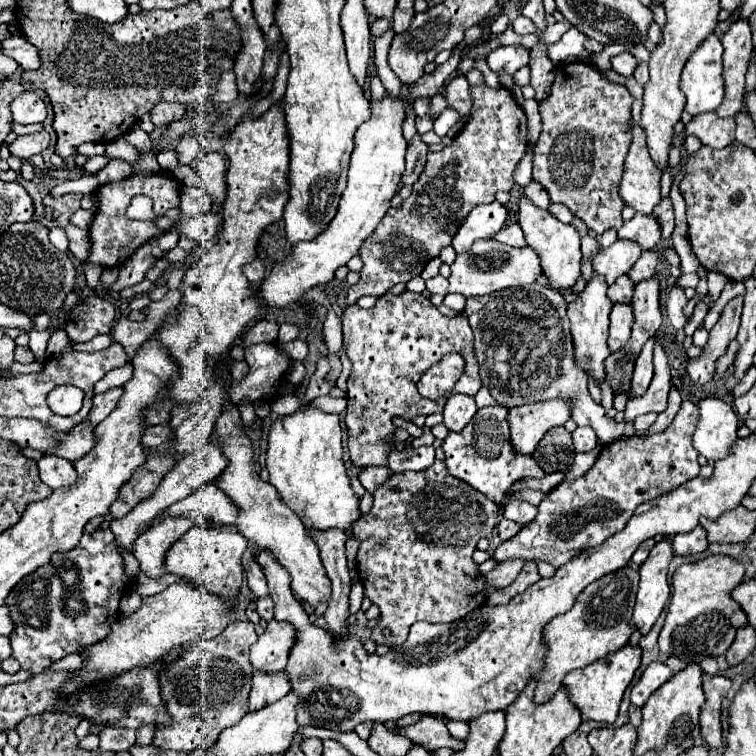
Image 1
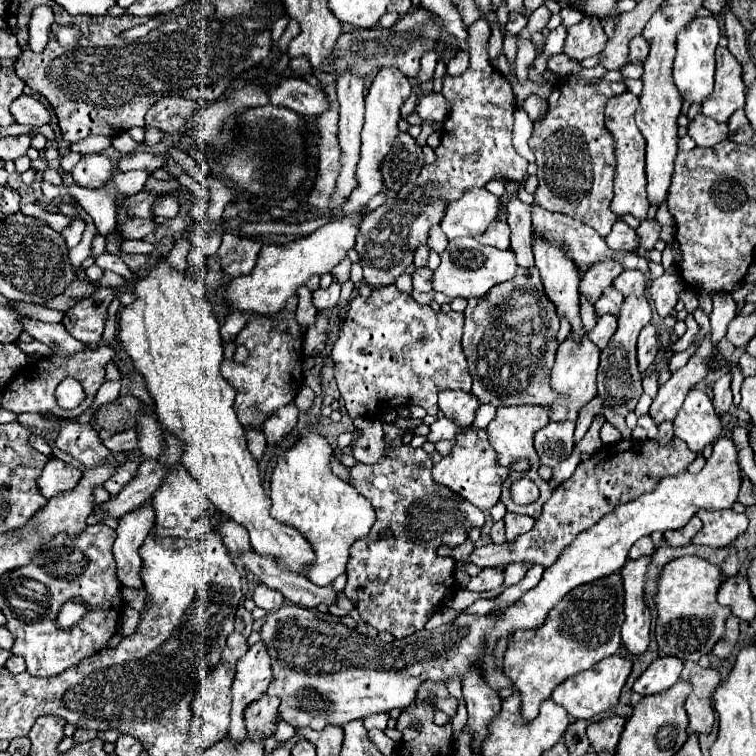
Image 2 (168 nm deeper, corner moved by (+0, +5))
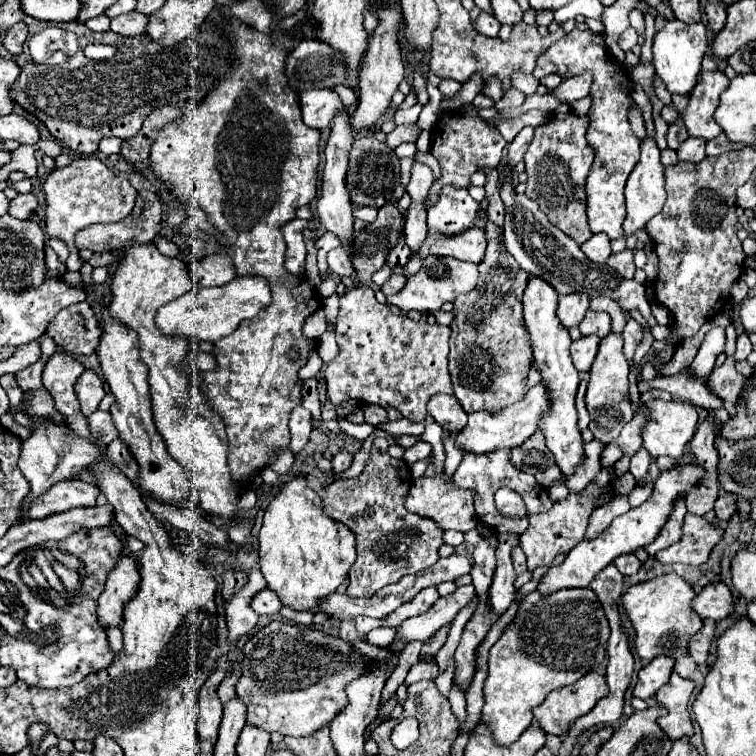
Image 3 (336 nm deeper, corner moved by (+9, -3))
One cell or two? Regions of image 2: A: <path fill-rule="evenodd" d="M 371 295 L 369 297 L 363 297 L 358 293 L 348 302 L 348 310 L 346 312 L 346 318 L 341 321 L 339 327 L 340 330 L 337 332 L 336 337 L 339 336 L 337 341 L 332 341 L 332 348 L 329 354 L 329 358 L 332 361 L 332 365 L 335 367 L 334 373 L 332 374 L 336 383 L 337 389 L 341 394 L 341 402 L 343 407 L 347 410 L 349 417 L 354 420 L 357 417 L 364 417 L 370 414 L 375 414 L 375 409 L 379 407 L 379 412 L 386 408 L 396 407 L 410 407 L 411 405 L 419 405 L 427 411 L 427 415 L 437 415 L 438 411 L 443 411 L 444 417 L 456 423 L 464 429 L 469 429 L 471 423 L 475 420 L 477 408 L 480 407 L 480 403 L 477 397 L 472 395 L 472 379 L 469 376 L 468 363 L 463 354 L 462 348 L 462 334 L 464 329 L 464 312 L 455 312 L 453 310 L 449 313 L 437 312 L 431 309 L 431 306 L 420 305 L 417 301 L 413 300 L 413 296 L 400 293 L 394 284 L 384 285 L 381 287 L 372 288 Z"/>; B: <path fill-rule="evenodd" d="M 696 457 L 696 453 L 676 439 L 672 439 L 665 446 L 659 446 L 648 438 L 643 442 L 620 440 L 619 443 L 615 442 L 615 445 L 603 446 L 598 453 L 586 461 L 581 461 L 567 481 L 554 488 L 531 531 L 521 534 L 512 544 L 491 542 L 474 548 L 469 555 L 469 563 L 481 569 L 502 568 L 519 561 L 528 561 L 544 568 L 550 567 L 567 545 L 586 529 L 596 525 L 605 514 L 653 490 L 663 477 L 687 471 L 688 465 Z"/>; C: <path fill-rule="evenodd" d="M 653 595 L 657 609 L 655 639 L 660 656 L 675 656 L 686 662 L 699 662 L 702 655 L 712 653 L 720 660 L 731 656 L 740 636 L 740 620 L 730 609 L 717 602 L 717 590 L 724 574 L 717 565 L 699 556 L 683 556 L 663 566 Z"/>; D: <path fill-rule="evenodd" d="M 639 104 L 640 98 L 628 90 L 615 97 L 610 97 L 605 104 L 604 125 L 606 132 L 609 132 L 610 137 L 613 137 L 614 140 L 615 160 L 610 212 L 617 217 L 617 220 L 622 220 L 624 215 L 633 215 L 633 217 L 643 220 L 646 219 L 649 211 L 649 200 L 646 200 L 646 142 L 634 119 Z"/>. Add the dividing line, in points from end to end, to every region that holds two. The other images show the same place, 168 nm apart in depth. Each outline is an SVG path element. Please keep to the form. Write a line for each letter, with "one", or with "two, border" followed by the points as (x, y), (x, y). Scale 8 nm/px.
A: two, border (469, 392), (444, 388), (437, 395), (437, 404), (440, 410)
B: one
C: two, border (731, 614), (725, 620), (724, 633), (710, 652)
D: one

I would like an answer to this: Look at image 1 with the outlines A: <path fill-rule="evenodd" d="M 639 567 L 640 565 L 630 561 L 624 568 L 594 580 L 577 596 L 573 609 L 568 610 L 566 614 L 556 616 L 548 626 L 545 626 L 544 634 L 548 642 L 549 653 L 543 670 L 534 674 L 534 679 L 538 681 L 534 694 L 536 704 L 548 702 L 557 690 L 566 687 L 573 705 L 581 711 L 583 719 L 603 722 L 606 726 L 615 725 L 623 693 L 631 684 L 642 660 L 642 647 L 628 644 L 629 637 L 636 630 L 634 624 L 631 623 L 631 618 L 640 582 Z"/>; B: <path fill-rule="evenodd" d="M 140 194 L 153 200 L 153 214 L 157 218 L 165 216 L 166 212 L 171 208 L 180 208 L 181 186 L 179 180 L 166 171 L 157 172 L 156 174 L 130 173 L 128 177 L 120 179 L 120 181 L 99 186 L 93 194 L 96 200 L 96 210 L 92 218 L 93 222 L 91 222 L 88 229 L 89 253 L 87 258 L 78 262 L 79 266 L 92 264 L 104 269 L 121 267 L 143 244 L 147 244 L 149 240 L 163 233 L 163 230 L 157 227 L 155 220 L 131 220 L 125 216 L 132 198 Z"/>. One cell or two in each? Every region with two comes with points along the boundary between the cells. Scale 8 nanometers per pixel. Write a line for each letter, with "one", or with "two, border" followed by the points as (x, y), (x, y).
A: two, border (627, 644), (583, 667), (573, 668), (562, 680), (562, 686)
B: one

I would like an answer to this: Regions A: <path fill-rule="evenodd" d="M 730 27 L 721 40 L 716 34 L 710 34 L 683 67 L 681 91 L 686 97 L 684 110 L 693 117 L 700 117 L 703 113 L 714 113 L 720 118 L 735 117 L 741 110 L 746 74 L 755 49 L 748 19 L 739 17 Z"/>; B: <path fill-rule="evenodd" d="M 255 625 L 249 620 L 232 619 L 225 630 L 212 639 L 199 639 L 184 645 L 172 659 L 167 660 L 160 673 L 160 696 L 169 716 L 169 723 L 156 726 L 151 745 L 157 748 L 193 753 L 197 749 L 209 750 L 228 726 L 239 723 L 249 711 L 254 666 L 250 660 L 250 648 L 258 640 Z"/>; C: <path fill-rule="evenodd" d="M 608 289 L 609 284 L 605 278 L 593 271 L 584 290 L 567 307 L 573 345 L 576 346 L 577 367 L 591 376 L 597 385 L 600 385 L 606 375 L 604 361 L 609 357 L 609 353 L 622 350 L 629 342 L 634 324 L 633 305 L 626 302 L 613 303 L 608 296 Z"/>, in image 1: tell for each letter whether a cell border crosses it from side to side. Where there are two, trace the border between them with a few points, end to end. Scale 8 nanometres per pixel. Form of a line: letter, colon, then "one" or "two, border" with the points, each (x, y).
A: two, border (720, 40), (723, 48), (721, 58), (724, 97), (714, 112)
B: one
C: two, border (614, 303), (609, 313), (606, 340), (610, 352)

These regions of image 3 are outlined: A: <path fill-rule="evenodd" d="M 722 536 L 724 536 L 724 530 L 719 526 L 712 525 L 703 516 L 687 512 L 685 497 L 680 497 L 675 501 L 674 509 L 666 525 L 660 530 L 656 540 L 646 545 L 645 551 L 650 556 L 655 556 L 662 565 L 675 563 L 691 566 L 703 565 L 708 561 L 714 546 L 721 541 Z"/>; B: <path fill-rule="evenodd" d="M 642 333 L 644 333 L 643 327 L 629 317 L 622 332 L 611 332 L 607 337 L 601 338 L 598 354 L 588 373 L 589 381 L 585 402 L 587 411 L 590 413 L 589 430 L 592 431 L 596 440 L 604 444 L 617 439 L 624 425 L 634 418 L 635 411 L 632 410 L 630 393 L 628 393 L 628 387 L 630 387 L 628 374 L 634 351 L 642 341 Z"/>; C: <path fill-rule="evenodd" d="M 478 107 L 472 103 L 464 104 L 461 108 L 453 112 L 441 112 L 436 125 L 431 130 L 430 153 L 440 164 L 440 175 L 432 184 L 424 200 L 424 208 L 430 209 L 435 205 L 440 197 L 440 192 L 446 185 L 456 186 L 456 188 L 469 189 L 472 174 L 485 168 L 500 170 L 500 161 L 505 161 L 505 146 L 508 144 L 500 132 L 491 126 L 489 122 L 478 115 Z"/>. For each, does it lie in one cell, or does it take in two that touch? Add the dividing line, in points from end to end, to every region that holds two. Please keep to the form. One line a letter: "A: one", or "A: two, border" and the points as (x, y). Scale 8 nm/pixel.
A: two, border (686, 511), (681, 537), (654, 555)
B: two, border (622, 332), (622, 352), (630, 362)
C: one

